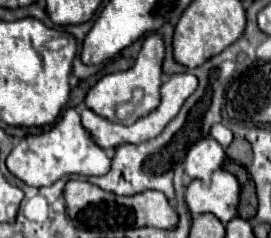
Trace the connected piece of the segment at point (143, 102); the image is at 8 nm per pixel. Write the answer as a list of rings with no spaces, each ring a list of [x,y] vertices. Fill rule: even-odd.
[[[153,32],[145,38],[143,42],[143,48],[135,60],[135,66],[125,70],[125,72],[115,72],[115,74],[107,74],[103,76],[85,96],[85,104],[99,116],[111,120],[111,122],[117,122],[117,124],[133,124],[137,118],[149,114],[151,110],[155,110],[161,102],[161,84],[163,84],[163,70],[161,70],[161,64],[163,64],[163,54],[165,54],[165,44],[163,44],[163,36]],[[135,90],[141,90],[143,96],[137,100],[137,104],[133,106],[133,110],[129,112],[127,118],[119,118],[117,116],[117,106],[121,104],[127,104],[133,100],[135,96]]]

